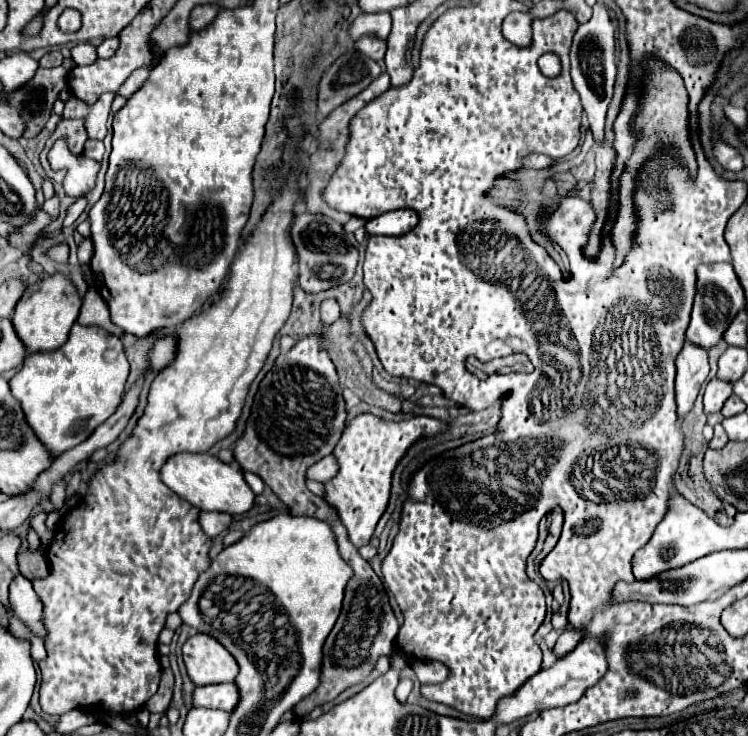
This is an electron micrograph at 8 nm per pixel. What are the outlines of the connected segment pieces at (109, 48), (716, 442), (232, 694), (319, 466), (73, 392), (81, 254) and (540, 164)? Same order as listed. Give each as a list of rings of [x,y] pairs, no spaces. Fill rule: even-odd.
[[[112,37],[112,39],[104,39],[98,47],[96,47],[96,53],[98,53],[98,57],[102,57],[102,59],[108,59],[108,57],[112,57],[114,55],[114,51],[118,49],[118,39],[116,37]]]
[[[716,425],[714,427],[714,437],[712,437],[712,441],[708,441],[708,447],[710,449],[722,449],[726,443],[728,443],[728,437],[726,437],[722,425]]]
[[[220,683],[220,685],[204,685],[196,687],[192,693],[194,707],[210,707],[232,711],[238,703],[238,689],[234,683]]]
[[[333,454],[328,455],[306,471],[306,478],[310,481],[325,483],[332,479],[338,472],[339,465]]]
[[[74,325],[62,349],[26,357],[22,369],[10,379],[10,391],[20,401],[26,423],[54,459],[62,451],[86,441],[116,411],[126,377],[128,361],[120,339],[100,327]]]
[[[85,239],[78,245],[77,256],[81,264],[90,263],[94,255],[94,245],[92,240]]]
[[[530,153],[524,157],[524,167],[530,167],[530,169],[546,169],[552,165],[552,159],[546,157],[546,155],[540,155],[540,153]]]

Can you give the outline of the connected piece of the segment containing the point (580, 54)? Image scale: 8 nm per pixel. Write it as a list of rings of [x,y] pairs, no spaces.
[[[594,5],[594,15],[590,17],[590,21],[586,21],[584,25],[578,27],[574,41],[572,41],[572,49],[570,49],[570,73],[572,73],[572,81],[576,91],[582,97],[582,105],[584,111],[588,115],[588,123],[590,129],[594,131],[594,139],[602,139],[604,135],[604,117],[606,117],[606,109],[608,103],[612,99],[612,87],[614,87],[614,77],[616,77],[616,61],[614,61],[614,25],[610,21],[610,13],[606,7],[602,5]]]

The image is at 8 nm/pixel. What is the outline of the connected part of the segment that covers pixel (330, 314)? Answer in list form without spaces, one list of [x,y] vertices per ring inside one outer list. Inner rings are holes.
[[[324,299],[320,305],[320,313],[322,313],[322,321],[330,325],[332,321],[338,319],[338,303],[334,299]]]

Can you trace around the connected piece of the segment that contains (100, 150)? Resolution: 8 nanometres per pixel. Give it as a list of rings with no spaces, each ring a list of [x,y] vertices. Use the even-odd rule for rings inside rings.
[[[88,139],[85,143],[83,154],[91,159],[101,162],[105,153],[103,141]]]

